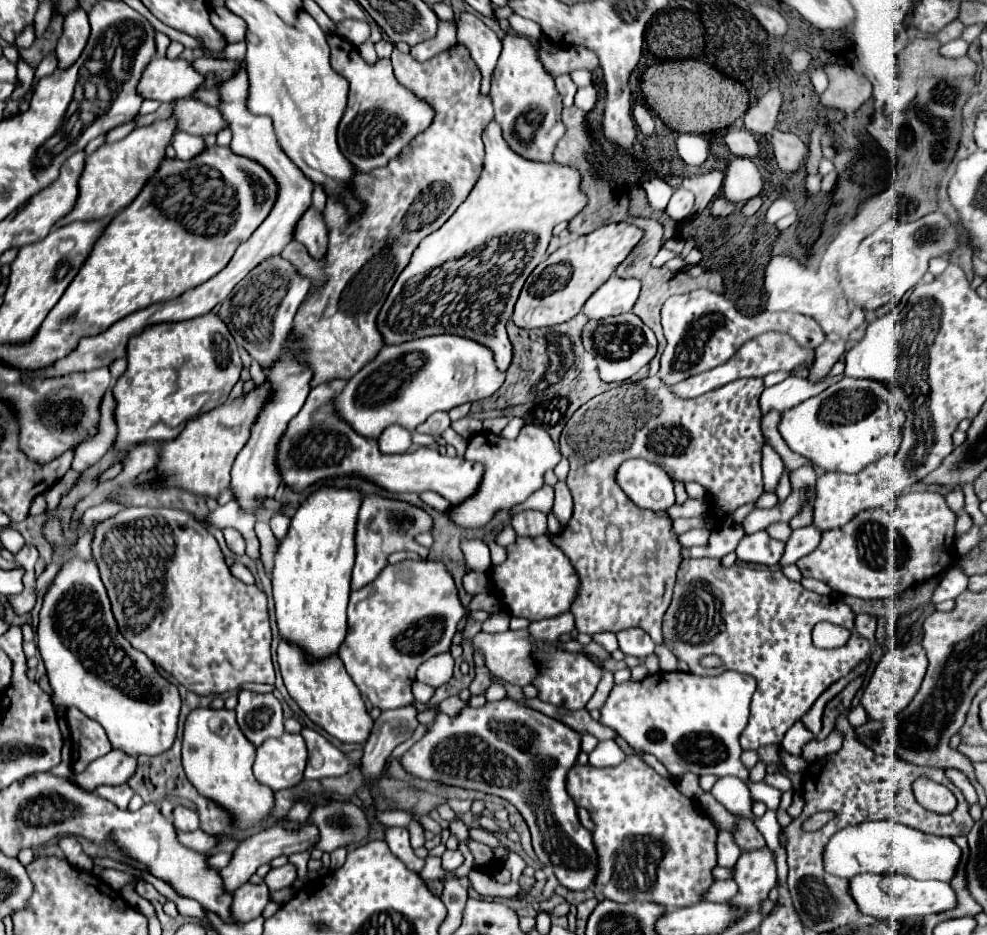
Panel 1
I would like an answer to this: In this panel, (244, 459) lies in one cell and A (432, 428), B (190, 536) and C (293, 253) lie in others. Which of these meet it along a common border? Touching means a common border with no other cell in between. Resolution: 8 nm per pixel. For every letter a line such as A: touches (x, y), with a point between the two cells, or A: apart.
A: apart
B: apart
C: touches (303, 365)

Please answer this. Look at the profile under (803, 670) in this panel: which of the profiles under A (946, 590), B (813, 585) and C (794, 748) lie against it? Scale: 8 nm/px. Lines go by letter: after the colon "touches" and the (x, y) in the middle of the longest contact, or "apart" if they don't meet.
A: apart
B: touches (815, 592)
C: touches (788, 729)

